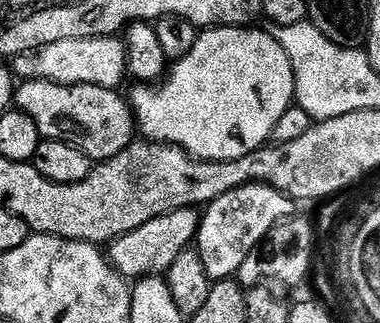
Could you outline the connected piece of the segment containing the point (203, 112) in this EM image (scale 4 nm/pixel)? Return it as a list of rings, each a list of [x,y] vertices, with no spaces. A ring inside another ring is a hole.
[[[236,25],[206,28],[198,32],[195,47],[175,62],[160,84],[138,84],[131,104],[140,136],[146,141],[178,145],[200,161],[243,159],[243,155],[262,148],[272,138],[275,123],[279,123],[280,117],[294,104],[295,75],[291,54],[283,51],[272,32],[264,33],[257,28]]]

